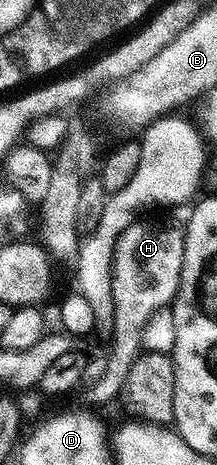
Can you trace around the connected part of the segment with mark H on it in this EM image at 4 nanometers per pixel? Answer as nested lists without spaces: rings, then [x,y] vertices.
[[[136,220],[118,236],[114,246],[112,260],[112,284],[114,324],[111,335],[111,348],[106,355],[106,368],[98,379],[92,381],[87,387],[83,400],[86,407],[98,408],[111,400],[117,400],[122,393],[125,378],[128,377],[129,367],[139,355],[142,349],[142,330],[150,321],[151,314],[159,309],[168,307],[174,300],[176,288],[180,280],[181,262],[184,260],[184,229],[171,222],[149,222],[147,220]]]

